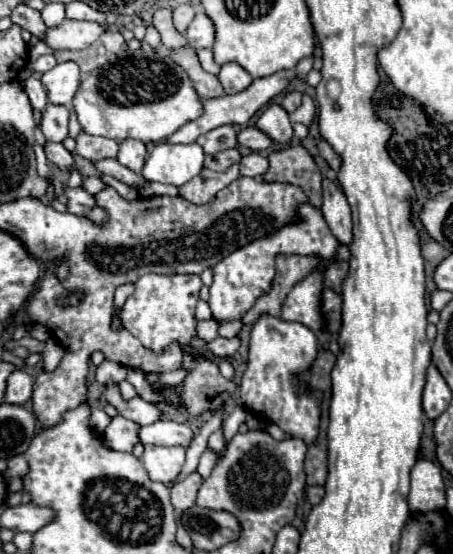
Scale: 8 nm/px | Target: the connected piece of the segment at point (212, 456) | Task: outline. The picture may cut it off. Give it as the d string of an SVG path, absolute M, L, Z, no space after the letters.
M207 448L207 450L203 452L203 456L201 456L201 462L199 462L199 468L197 468L197 472L199 472L203 478L207 478L207 476L211 474L211 470L215 468L215 464L217 464L217 458L219 458L219 452L215 452L215 450Z

